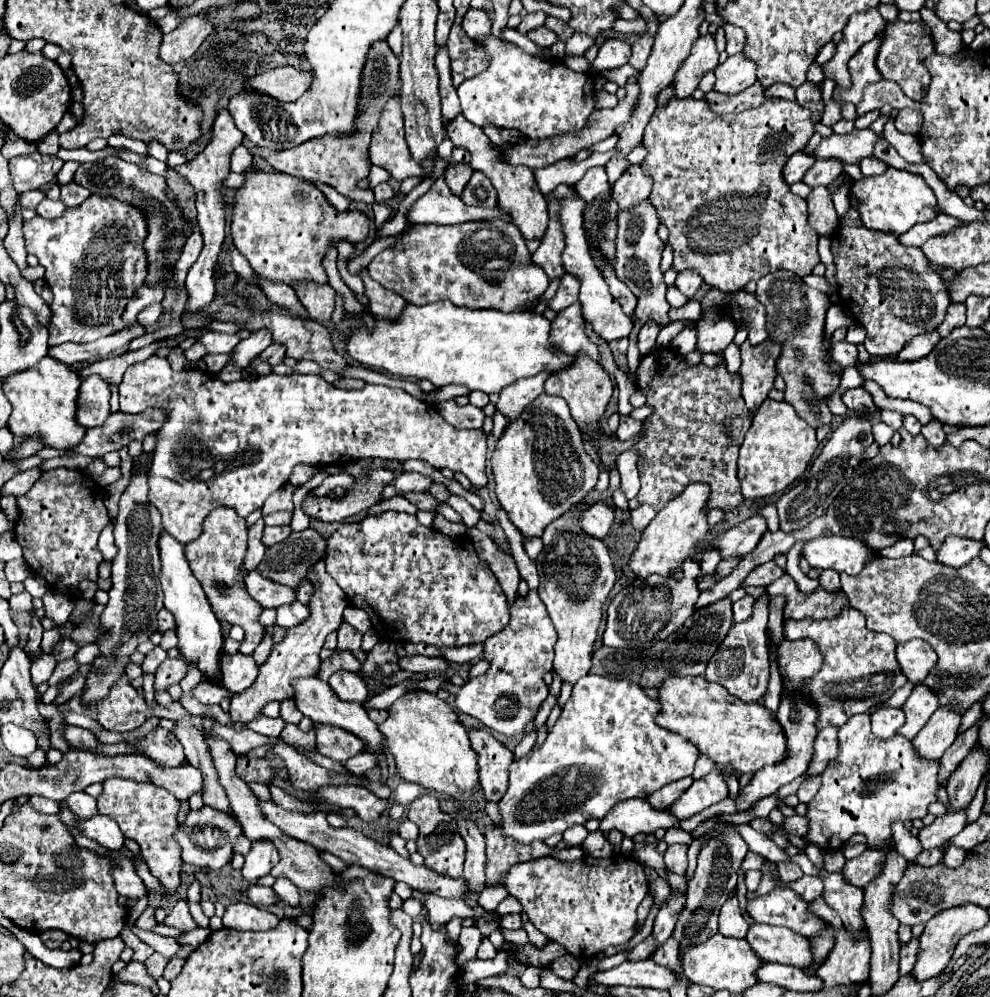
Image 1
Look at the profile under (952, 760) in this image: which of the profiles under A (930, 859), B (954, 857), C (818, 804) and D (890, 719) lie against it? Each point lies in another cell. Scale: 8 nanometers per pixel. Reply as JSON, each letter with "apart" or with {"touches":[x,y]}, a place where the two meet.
{"A":"apart","B":"apart","C":{"touches":[937,774]},"D":"apart"}

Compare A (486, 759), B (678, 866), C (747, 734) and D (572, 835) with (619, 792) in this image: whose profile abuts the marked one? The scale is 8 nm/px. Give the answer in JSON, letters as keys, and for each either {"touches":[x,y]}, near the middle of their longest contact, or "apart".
{"A":{"touches":[508,781]},"B":"apart","C":{"touches":[673,731]},"D":{"touches":[570,827]}}

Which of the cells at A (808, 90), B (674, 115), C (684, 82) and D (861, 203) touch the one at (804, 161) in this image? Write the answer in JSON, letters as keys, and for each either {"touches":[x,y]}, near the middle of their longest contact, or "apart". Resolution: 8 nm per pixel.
{"A":"apart","B":{"touches":[784,164]},"C":"apart","D":"apart"}

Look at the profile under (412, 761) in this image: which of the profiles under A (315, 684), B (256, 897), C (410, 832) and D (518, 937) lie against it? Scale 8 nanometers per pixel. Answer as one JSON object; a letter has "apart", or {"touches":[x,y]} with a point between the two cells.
{"A":{"touches":[381,735]},"B":"apart","C":"apart","D":"apart"}

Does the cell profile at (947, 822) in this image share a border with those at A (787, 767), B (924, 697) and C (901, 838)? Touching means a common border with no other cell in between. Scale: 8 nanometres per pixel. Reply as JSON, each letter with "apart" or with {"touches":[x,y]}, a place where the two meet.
{"A":"apart","B":"apart","C":{"touches":[920,842]}}

